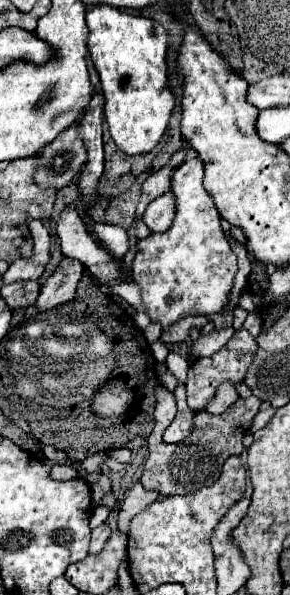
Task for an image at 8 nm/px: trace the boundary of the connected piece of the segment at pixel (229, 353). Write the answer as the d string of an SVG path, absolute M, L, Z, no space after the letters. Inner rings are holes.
M239 330L231 336L231 340L215 354L207 356L207 358L197 358L191 368L189 368L189 376L187 376L187 404L191 410L201 412L203 406L207 406L207 402L211 402L211 398L215 396L215 390L223 384L223 382L235 382L241 384L245 380L245 374L253 362L257 350L257 342L255 338L247 332L247 330Z

